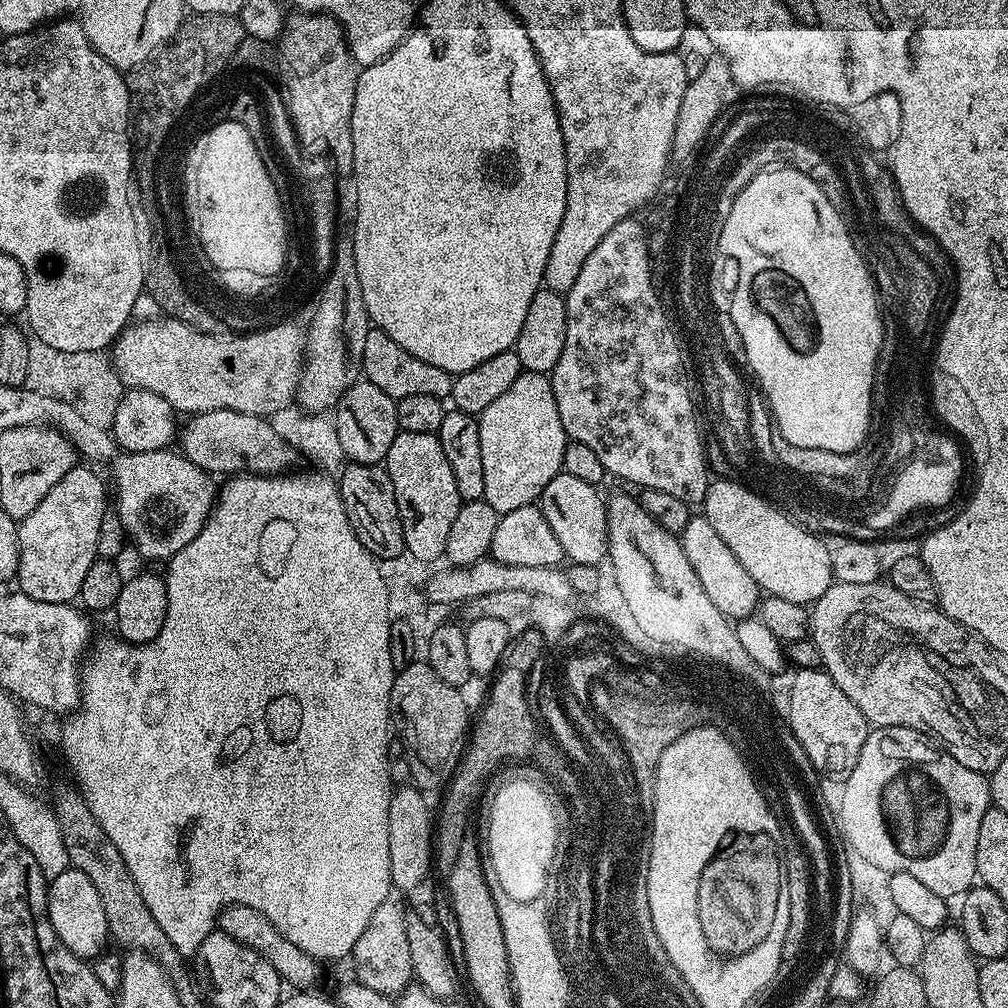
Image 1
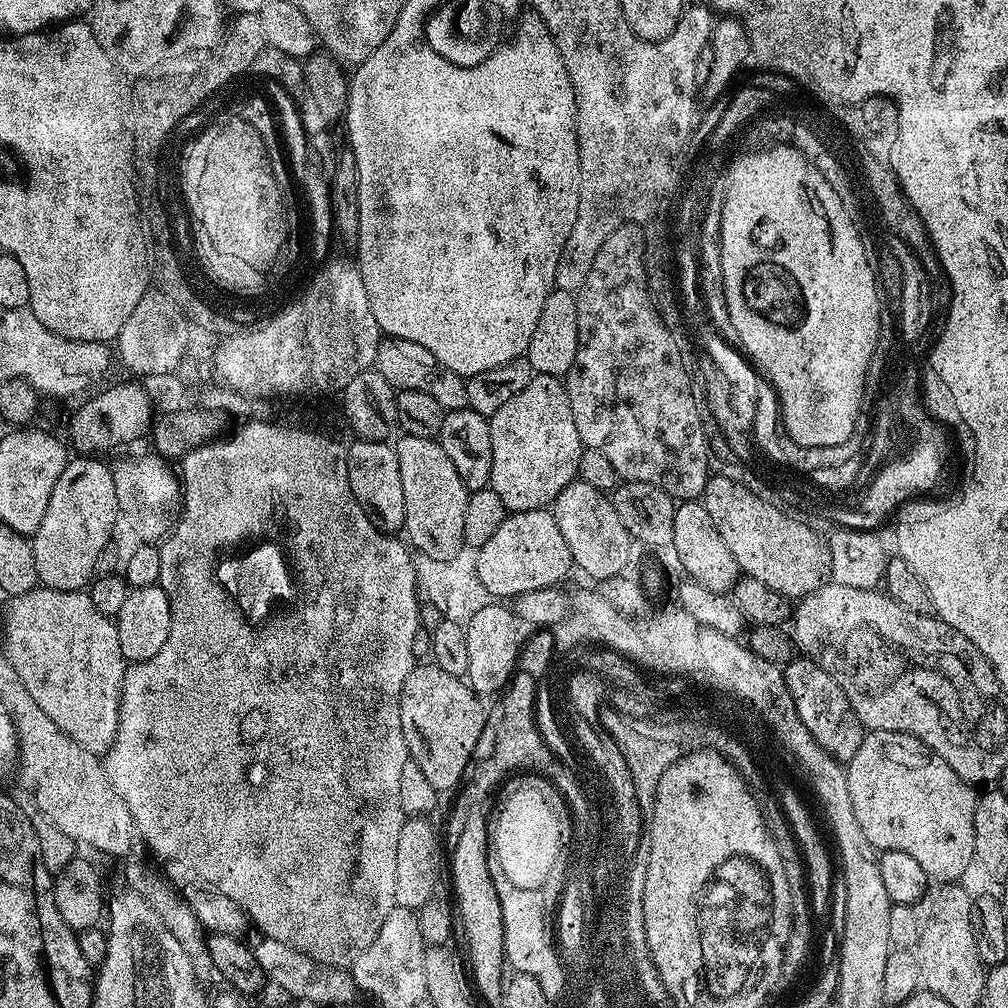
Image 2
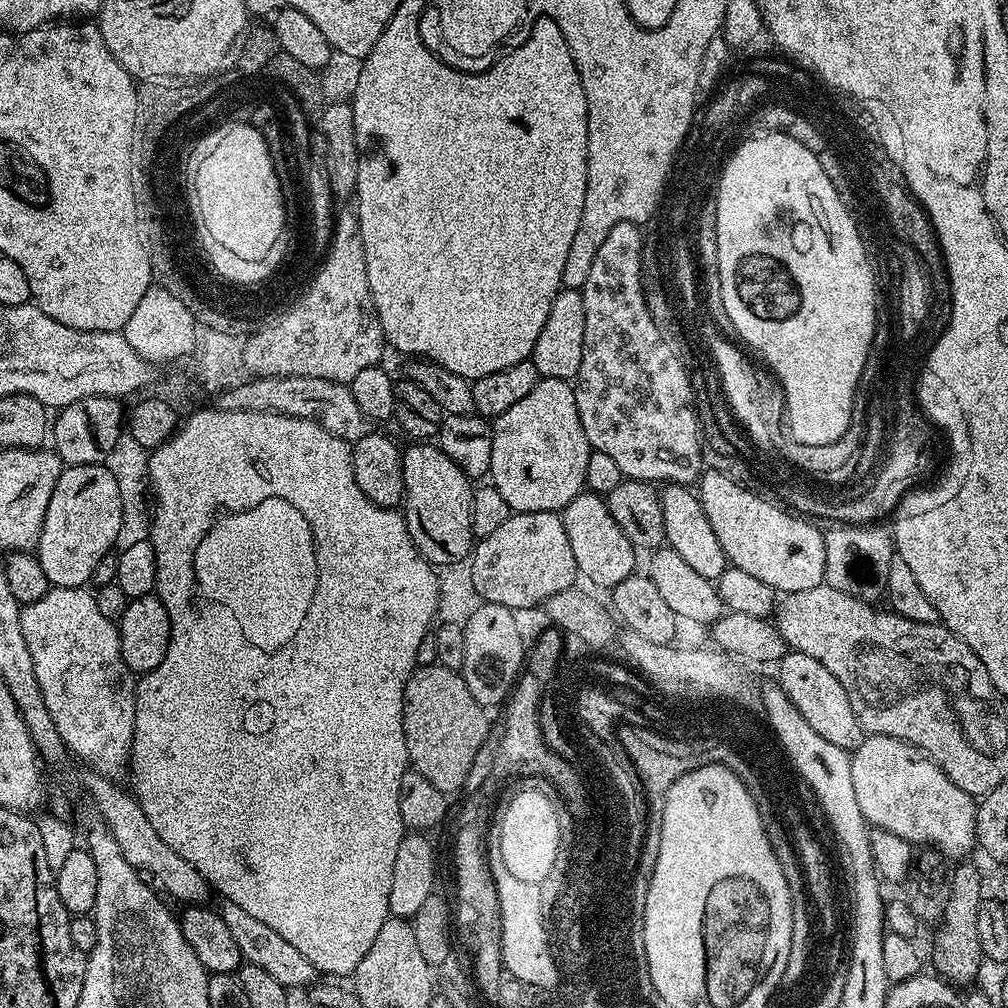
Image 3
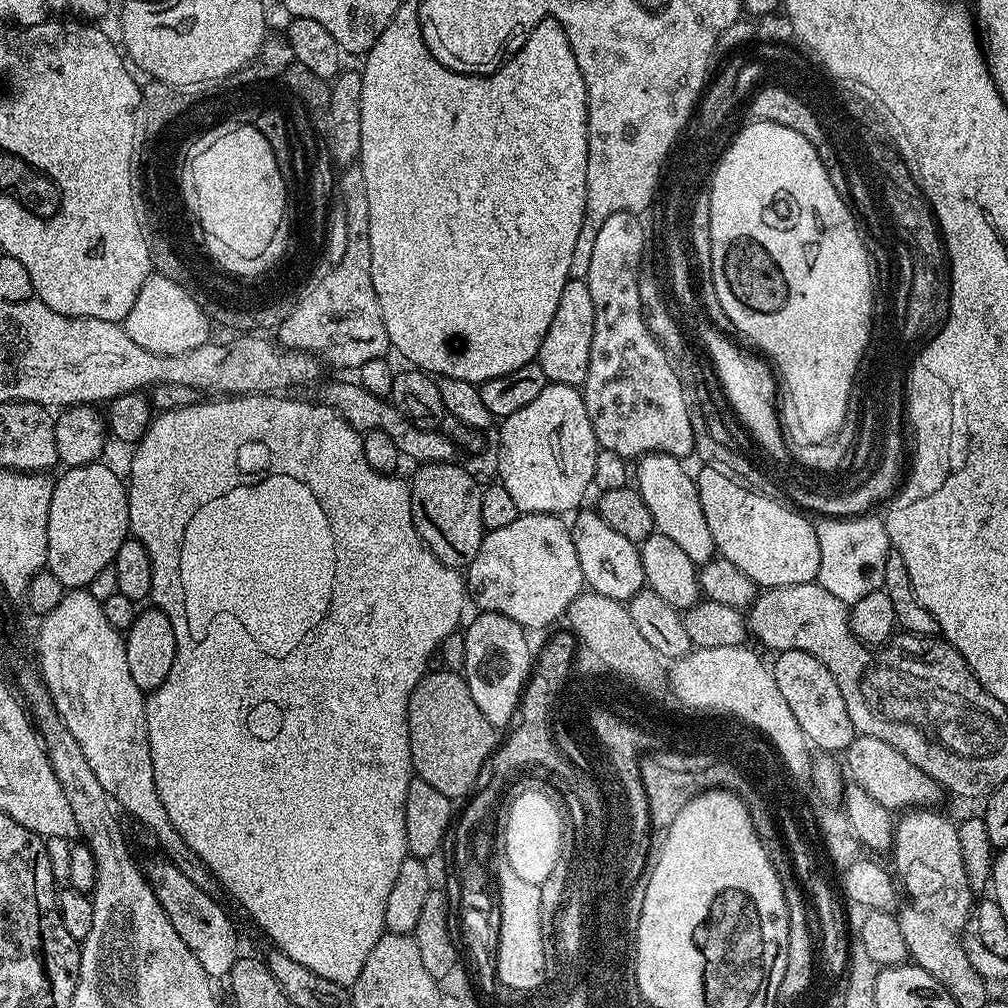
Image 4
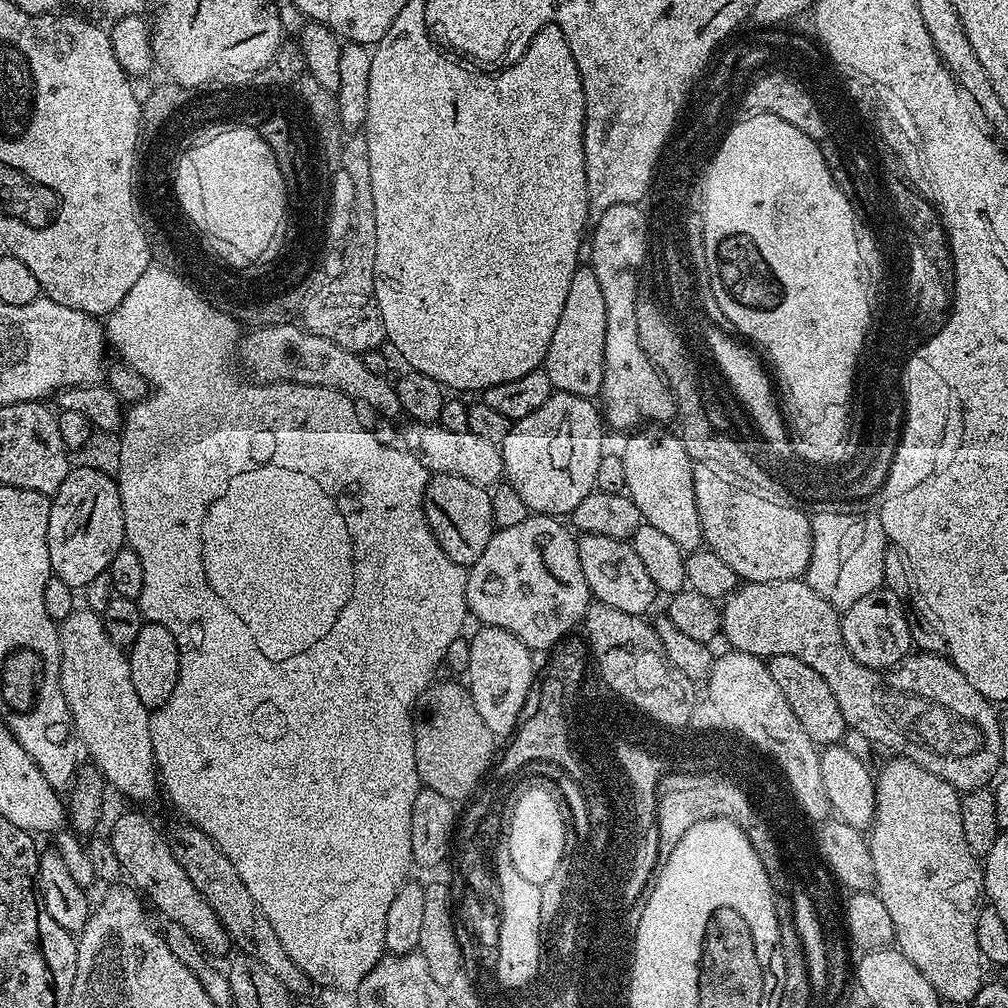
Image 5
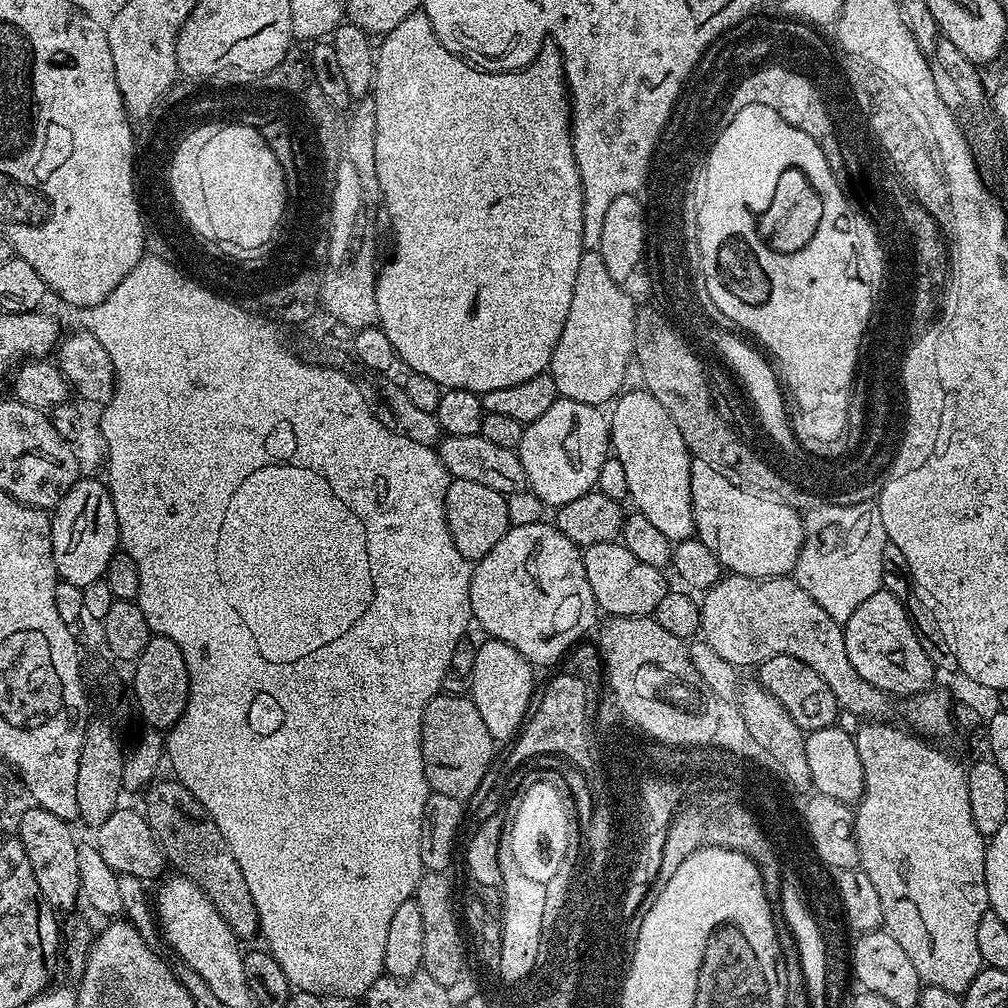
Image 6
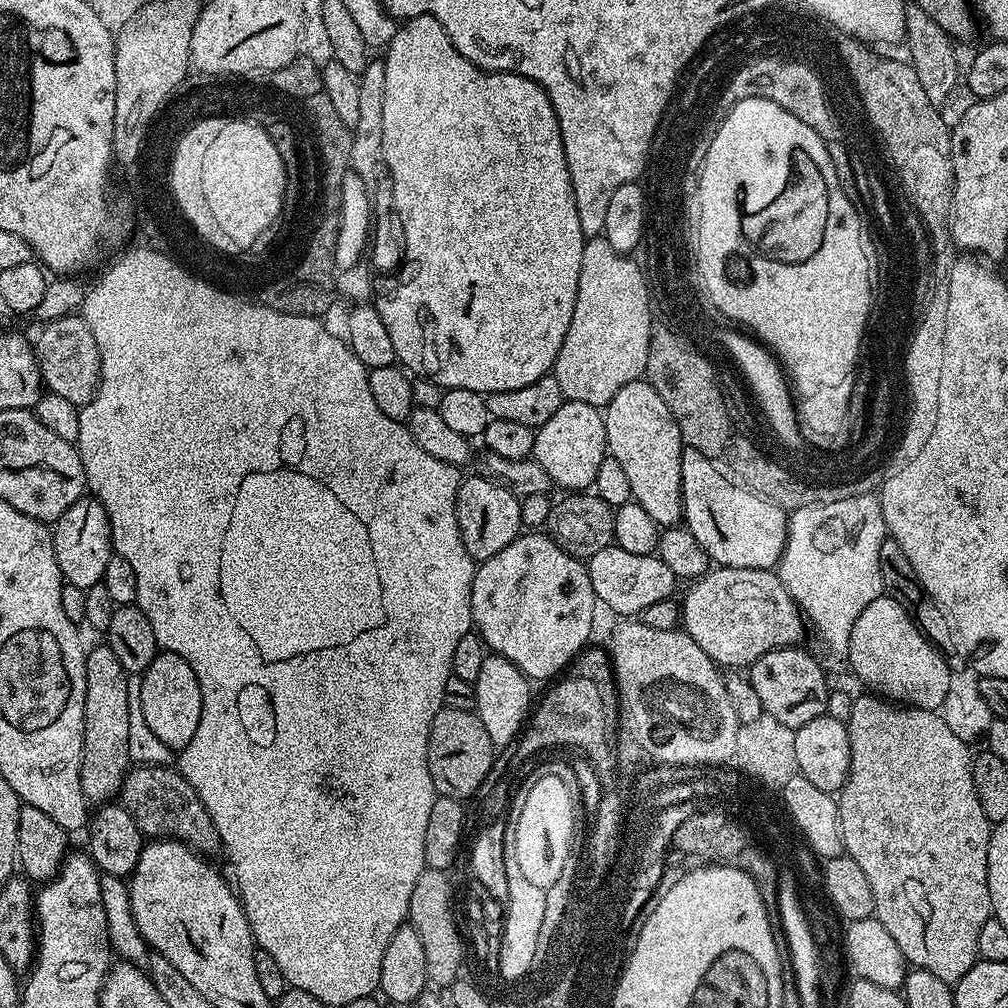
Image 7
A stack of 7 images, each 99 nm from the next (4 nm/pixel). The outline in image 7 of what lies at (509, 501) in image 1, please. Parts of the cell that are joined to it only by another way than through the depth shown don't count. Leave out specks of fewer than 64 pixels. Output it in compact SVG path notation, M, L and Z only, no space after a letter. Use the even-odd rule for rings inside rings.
M567 401L560 407L558 414L554 414L554 418L550 418L550 422L543 424L541 428L536 429L536 437L534 438L534 450L531 454L531 459L538 462L538 466L542 466L542 470L546 470L546 474L550 474L553 485L560 490L588 490L592 488L594 478L598 474L598 466L602 466L602 458L609 455L608 439L606 438L606 426L604 425L604 413L601 409L590 406L586 402Z

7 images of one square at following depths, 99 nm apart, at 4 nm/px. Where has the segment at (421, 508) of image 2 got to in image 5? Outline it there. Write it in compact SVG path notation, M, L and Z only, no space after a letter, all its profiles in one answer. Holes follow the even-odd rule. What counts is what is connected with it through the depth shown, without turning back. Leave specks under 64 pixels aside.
M433 475L426 486L424 513L438 546L454 562L470 566L482 558L482 550L486 550L486 542L490 542L494 531L489 489L474 486L466 478Z

